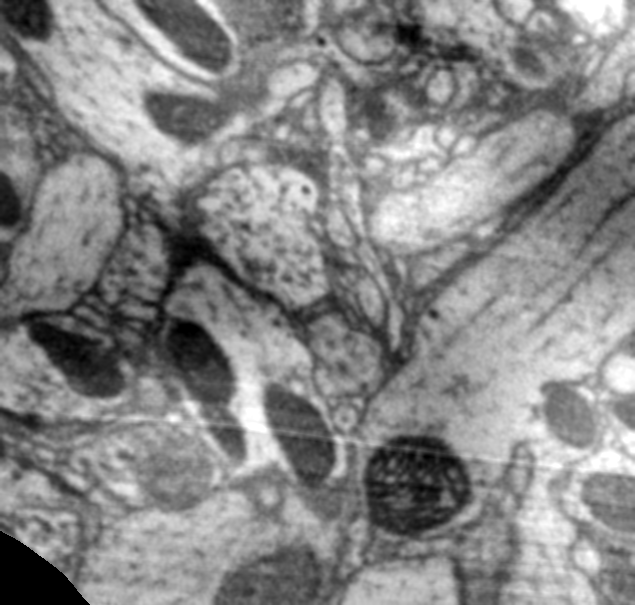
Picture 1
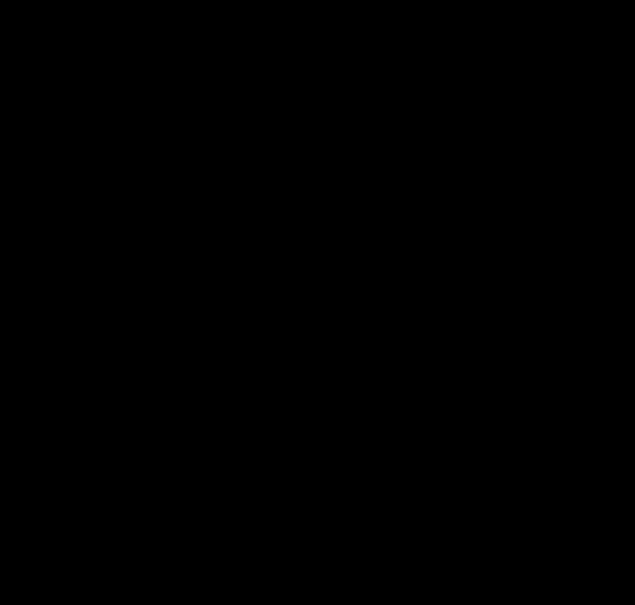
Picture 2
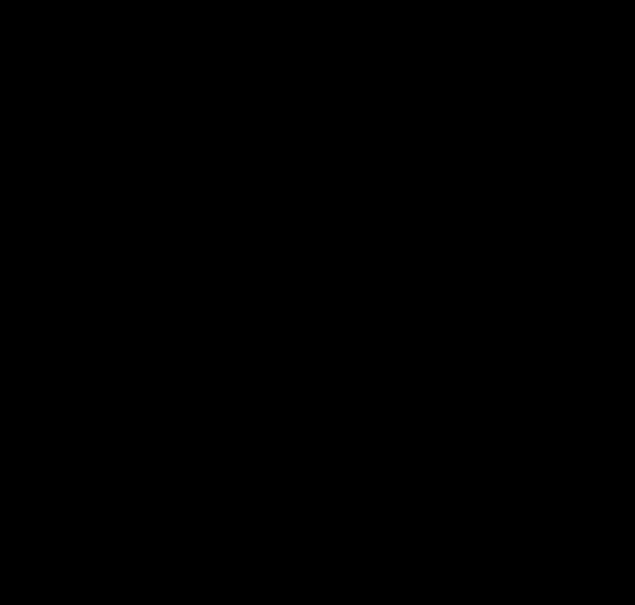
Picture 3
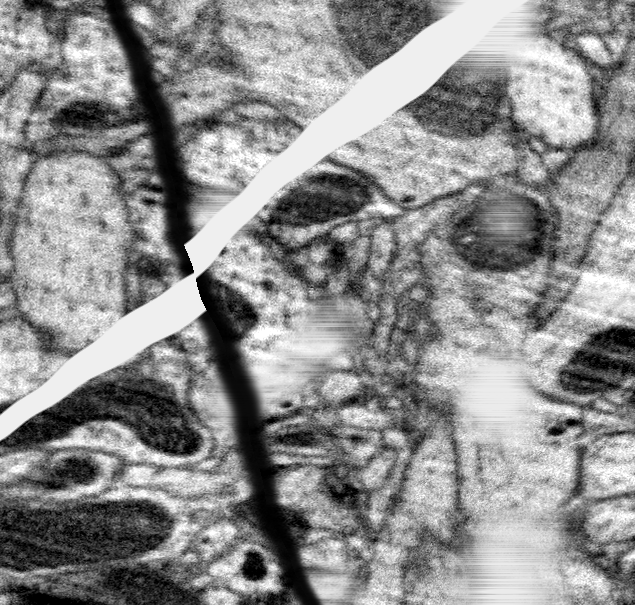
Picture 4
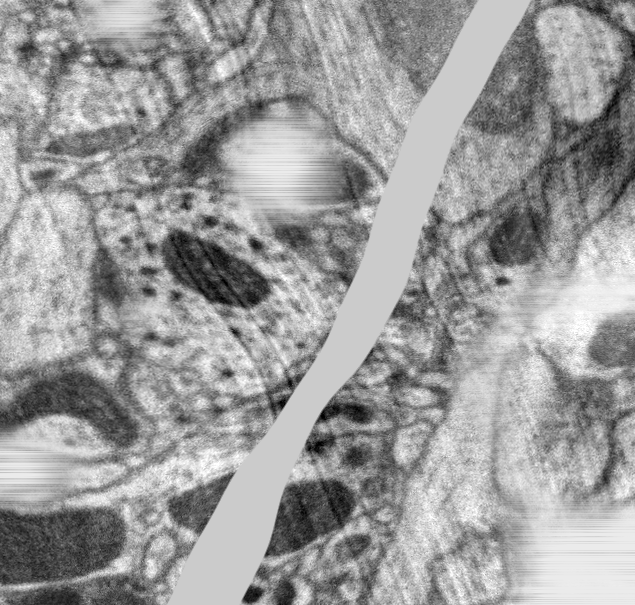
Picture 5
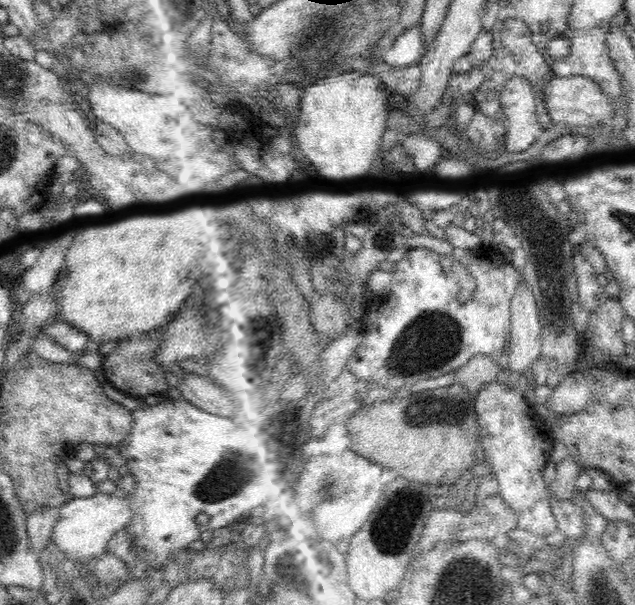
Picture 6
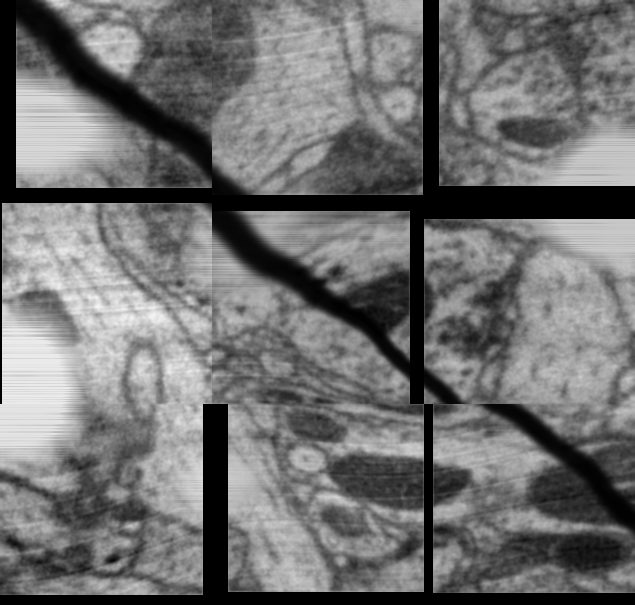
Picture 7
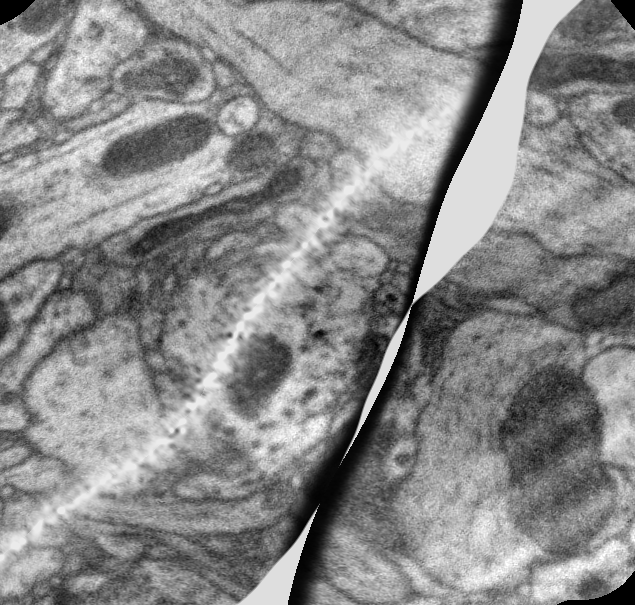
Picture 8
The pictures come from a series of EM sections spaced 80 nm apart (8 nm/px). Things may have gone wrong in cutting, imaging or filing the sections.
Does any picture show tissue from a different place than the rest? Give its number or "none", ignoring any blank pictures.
6

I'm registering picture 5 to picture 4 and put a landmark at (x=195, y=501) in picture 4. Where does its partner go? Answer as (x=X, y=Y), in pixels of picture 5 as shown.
(x=145, y=503)

